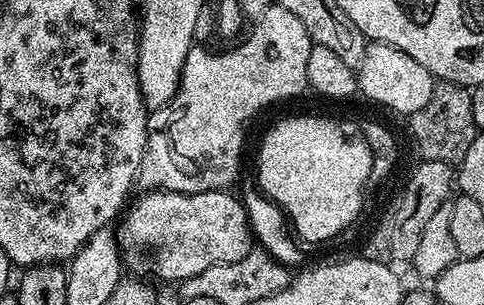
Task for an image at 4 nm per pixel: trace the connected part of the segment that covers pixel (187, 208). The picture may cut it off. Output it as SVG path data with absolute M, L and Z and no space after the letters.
M149 190L137 201L128 205L127 211L120 217L117 245L121 248L121 262L129 268L134 277L144 278L149 282L157 280L190 280L195 274L203 274L203 270L211 270L211 266L239 262L247 258L247 254L255 247L255 237L249 225L248 214L242 201L232 196L232 191L220 192L167 192Z

